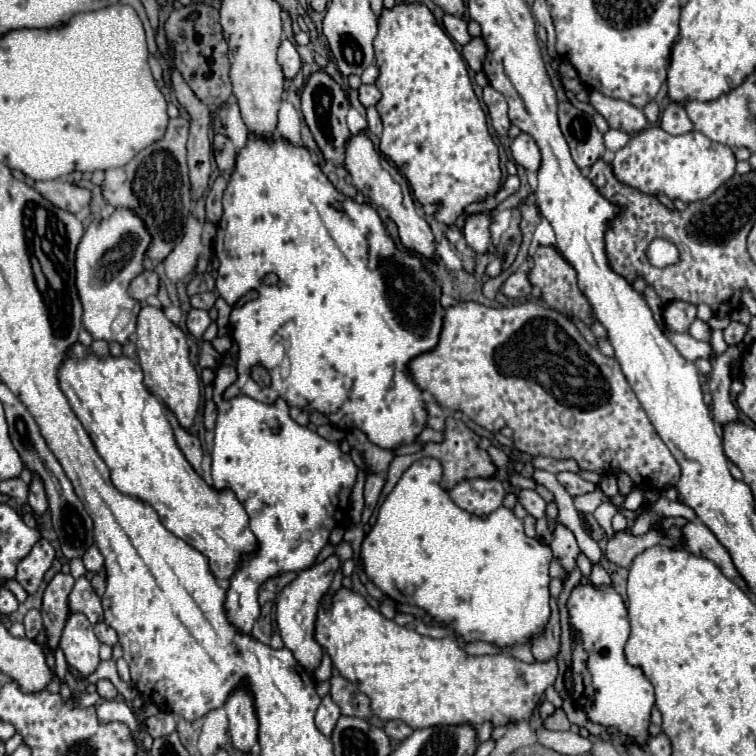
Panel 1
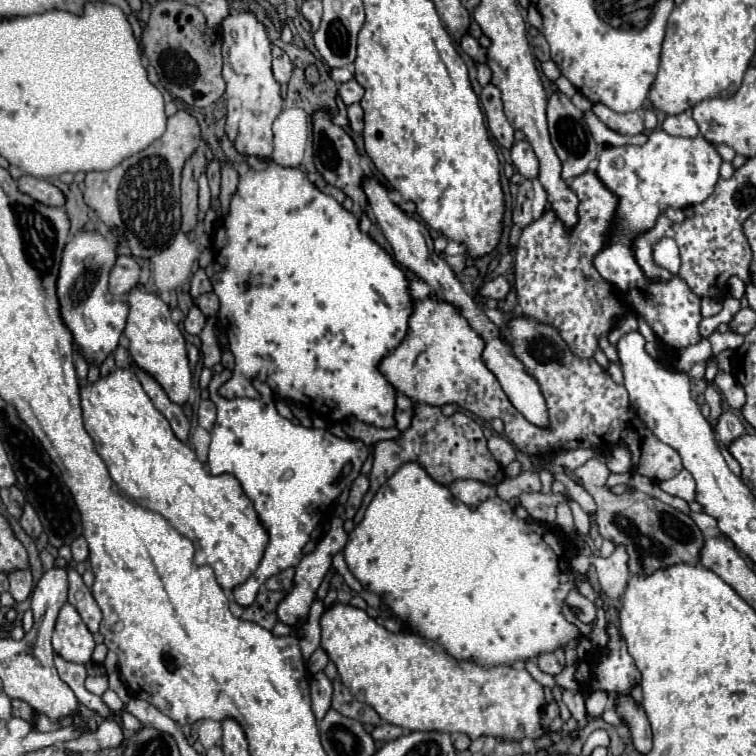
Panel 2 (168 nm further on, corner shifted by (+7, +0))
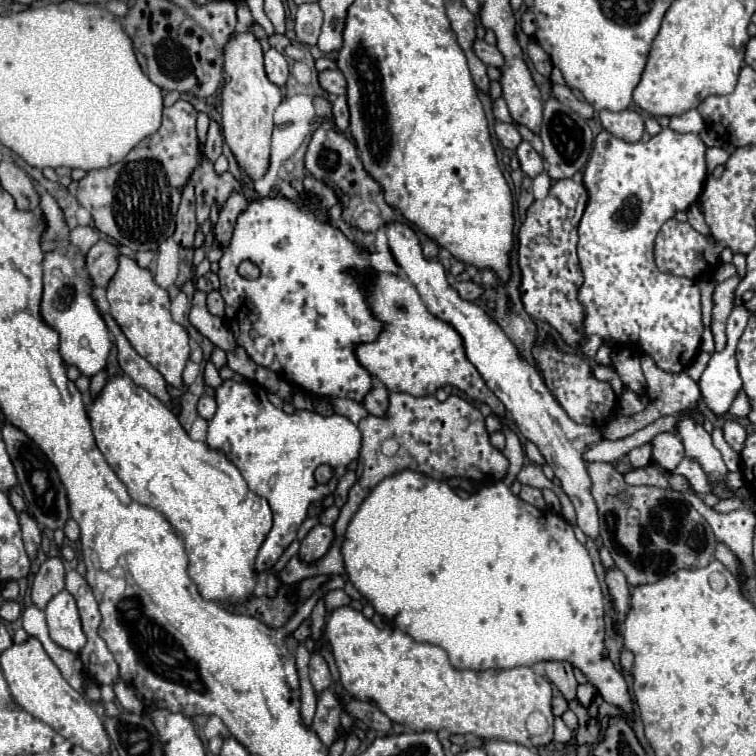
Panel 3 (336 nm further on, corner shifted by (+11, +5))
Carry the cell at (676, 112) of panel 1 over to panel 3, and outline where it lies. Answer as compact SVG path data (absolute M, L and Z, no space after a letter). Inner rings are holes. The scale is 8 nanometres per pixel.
M689 109L689 111L681 113L681 115L671 117L669 127L673 131L677 131L677 133L699 133L705 127L705 123L703 123L701 115L695 109Z

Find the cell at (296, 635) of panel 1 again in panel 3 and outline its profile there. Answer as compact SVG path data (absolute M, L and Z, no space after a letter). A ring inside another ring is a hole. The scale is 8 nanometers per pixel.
M327 525L313 527L309 531L309 535L301 541L299 559L303 563L315 563L315 561L319 561L329 551L329 547L333 545L333 541L335 541L333 527L327 527Z

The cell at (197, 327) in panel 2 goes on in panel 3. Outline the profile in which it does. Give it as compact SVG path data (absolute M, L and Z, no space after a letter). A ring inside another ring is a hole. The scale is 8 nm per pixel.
M195 291L195 295L193 295L193 307L191 307L191 313L189 313L191 325L201 335L205 335L215 347L219 347L223 351L235 349L233 333L225 327L225 321L221 317L215 317L215 315L211 315L207 311L207 307L205 307L205 295L207 293L203 293L203 291Z

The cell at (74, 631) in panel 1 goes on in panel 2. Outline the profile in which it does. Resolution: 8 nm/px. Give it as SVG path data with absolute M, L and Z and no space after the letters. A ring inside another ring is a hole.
M65 602L59 610L57 626L53 632L53 650L69 662L87 664L91 660L93 648L93 636L81 620L79 612L75 610L75 606Z

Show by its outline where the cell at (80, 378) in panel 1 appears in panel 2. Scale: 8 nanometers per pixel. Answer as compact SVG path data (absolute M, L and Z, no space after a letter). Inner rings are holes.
M117 368L107 378L99 378L95 384L81 386L81 408L85 430L93 438L97 454L107 464L107 470L117 482L119 490L139 506L165 516L179 534L189 538L195 546L193 562L197 566L209 564L215 572L217 584L223 590L241 586L257 570L269 536L253 508L253 502L245 496L237 478L233 474L209 474L207 466L195 456L195 452L173 434L167 418L153 406L151 398L145 394L141 382L131 370Z

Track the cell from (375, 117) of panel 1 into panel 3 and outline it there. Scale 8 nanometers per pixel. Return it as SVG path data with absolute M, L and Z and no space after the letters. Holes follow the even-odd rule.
M341 95L335 99L333 103L333 117L335 117L335 125L341 131L349 129L349 105L347 105L347 97Z

